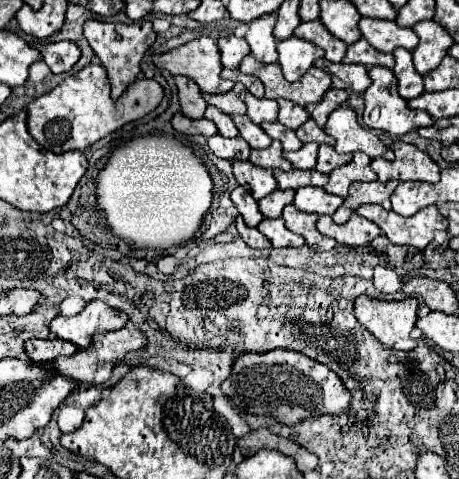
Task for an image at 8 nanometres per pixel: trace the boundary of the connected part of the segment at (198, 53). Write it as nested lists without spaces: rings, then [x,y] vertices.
[[[198,37],[168,53],[156,55],[154,65],[170,71],[172,75],[190,77],[202,93],[224,91],[224,81],[220,79],[220,51],[216,41],[210,37]]]

